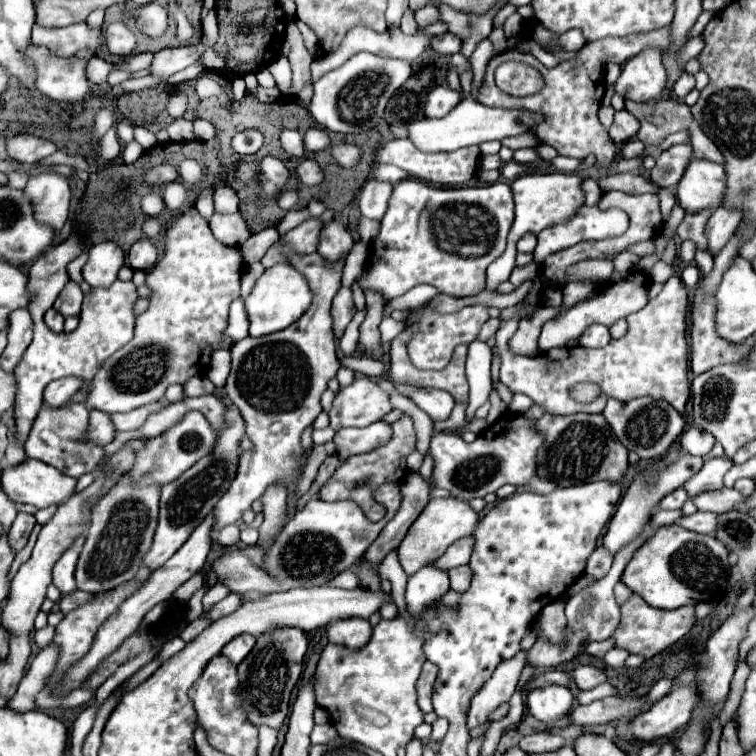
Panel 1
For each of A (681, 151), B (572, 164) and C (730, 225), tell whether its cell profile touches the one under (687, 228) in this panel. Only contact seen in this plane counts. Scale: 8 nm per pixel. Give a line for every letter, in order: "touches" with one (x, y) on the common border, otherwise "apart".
A: apart
B: apart
C: touches (705, 228)

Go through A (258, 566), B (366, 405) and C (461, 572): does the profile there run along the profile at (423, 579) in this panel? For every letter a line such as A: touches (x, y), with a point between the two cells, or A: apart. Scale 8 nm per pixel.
A: apart
B: apart
C: touches (449, 580)

